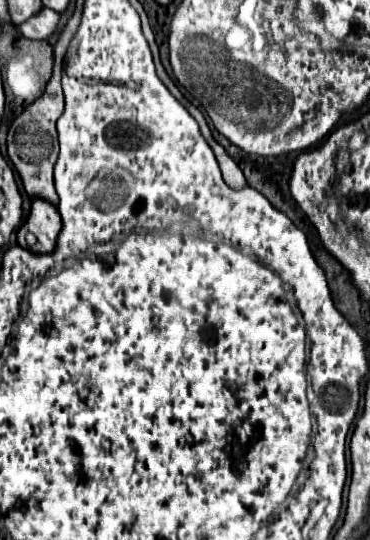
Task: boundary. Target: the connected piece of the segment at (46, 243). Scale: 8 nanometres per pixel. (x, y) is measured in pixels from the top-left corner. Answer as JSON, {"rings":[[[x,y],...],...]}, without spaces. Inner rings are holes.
{"rings":[[[33,199],[33,207],[29,213],[29,219],[25,221],[25,225],[19,229],[17,233],[17,241],[23,249],[29,249],[31,253],[43,255],[43,253],[51,253],[55,251],[55,243],[57,243],[57,235],[61,231],[61,217],[57,213],[57,209],[43,201],[43,199]],[[27,233],[33,233],[37,243],[33,247],[27,245],[25,237]]]}

